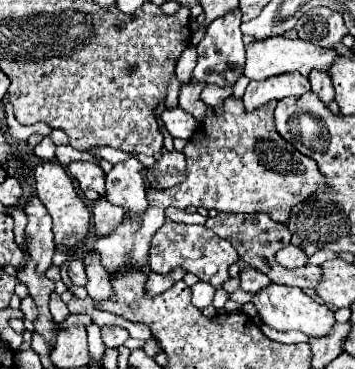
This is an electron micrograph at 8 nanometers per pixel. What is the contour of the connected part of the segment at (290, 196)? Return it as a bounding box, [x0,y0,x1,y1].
[93,95,325,273]

